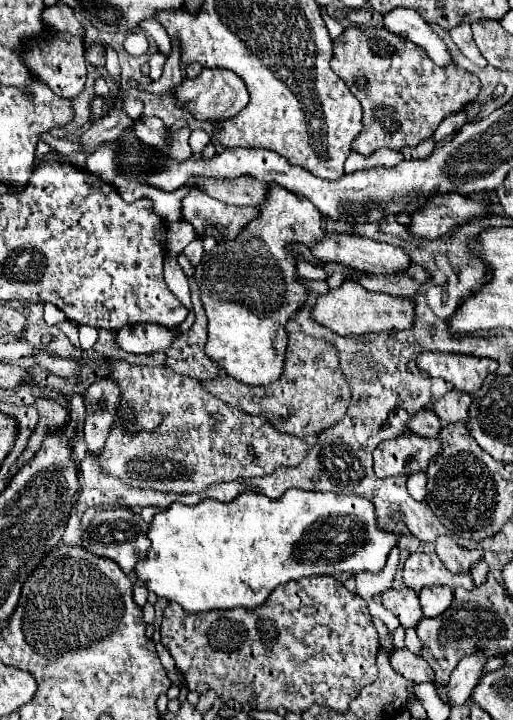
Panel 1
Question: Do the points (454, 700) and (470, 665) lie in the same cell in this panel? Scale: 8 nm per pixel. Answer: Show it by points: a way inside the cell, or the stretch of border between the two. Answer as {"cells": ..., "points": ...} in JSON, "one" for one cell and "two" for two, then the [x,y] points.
{"cells":"one","points":[[458,694],[462,673]]}

